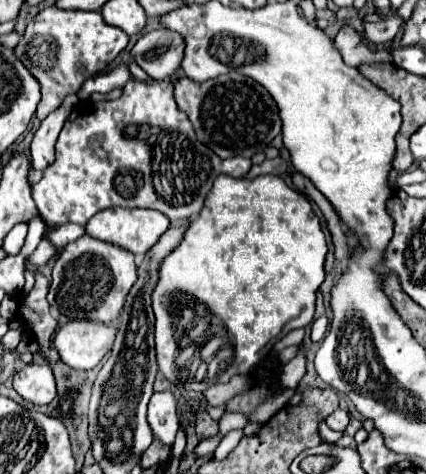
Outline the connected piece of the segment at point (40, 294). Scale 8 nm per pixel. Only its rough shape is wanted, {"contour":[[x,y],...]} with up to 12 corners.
{"contour":[[35,275],[35,287],[19,303],[23,323],[47,361],[57,361],[49,345],[57,321],[49,313],[49,281]]}

